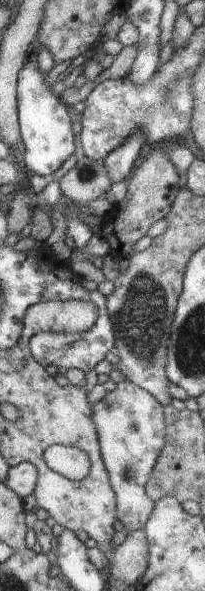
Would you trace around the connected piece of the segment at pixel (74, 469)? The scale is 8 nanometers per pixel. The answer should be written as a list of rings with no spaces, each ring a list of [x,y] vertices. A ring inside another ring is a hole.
[[[51,445],[44,452],[44,459],[49,468],[70,481],[82,481],[90,471],[90,458],[75,447]]]

